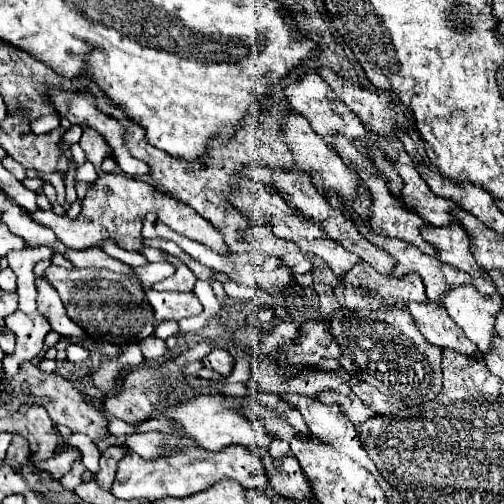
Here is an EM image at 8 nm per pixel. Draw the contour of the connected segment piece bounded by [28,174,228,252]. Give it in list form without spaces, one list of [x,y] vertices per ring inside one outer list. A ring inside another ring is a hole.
[[[100,174],[90,184],[88,192],[82,200],[82,214],[78,220],[72,220],[68,216],[56,216],[50,210],[36,210],[36,212],[30,212],[28,216],[32,216],[34,222],[40,222],[42,226],[52,228],[56,238],[60,238],[60,242],[64,242],[64,246],[72,246],[72,250],[84,250],[88,246],[98,244],[100,240],[114,238],[122,248],[136,252],[142,246],[140,230],[142,230],[142,220],[148,212],[156,212],[158,218],[172,230],[176,230],[188,238],[196,238],[198,242],[214,248],[216,252],[228,252],[228,246],[224,244],[222,234],[212,226],[212,222],[202,218],[194,208],[188,208],[184,202],[178,202],[178,200],[166,196],[164,192],[156,190],[154,186],[150,186],[142,180],[124,176],[124,174]]]

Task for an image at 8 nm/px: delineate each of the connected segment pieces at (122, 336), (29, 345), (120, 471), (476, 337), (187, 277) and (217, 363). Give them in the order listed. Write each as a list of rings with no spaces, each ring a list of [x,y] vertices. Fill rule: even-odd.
[[[50,264],[46,268],[46,280],[56,288],[60,294],[68,316],[82,326],[82,330],[102,342],[110,344],[134,344],[148,336],[154,336],[154,310],[146,300],[144,290],[136,286],[136,282],[128,282],[122,274],[110,270],[66,270],[60,266]]]
[[[20,310],[6,318],[6,326],[16,336],[16,348],[14,354],[5,356],[2,365],[8,377],[13,378],[18,373],[19,364],[32,360],[42,350],[44,336],[50,332],[50,326],[40,312],[24,314]]]
[[[126,446],[124,450],[126,454],[117,464],[115,480],[112,484],[112,494],[120,500],[136,500],[136,498],[160,500],[166,496],[184,498],[210,488],[212,484],[220,482],[220,478],[236,480],[248,490],[266,492],[268,488],[268,478],[262,462],[244,446],[226,446],[220,452],[208,452],[190,446],[190,448],[180,448],[168,456],[160,456],[156,460],[144,460],[142,456],[138,456]]]
[[[454,286],[442,296],[442,304],[448,316],[464,330],[464,334],[480,348],[490,350],[490,342],[496,336],[494,318],[502,310],[500,292],[480,294],[474,286]]]
[[[171,256],[171,263],[176,268],[174,274],[170,278],[154,284],[154,290],[189,292],[189,283],[195,283],[195,275],[177,257]]]
[[[216,348],[216,350],[212,350],[202,362],[204,362],[206,368],[212,368],[214,372],[222,374],[224,378],[232,372],[232,366],[234,366],[234,358],[232,358],[232,354],[230,354],[228,350],[224,350],[224,348]]]

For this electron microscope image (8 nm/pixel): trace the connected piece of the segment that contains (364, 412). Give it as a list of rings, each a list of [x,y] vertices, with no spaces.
[[[330,390],[328,394],[318,394],[318,398],[324,402],[324,404],[340,404],[344,408],[344,414],[346,418],[354,424],[354,426],[360,426],[362,422],[366,422],[368,418],[376,416],[356,394],[338,394],[334,390]]]

